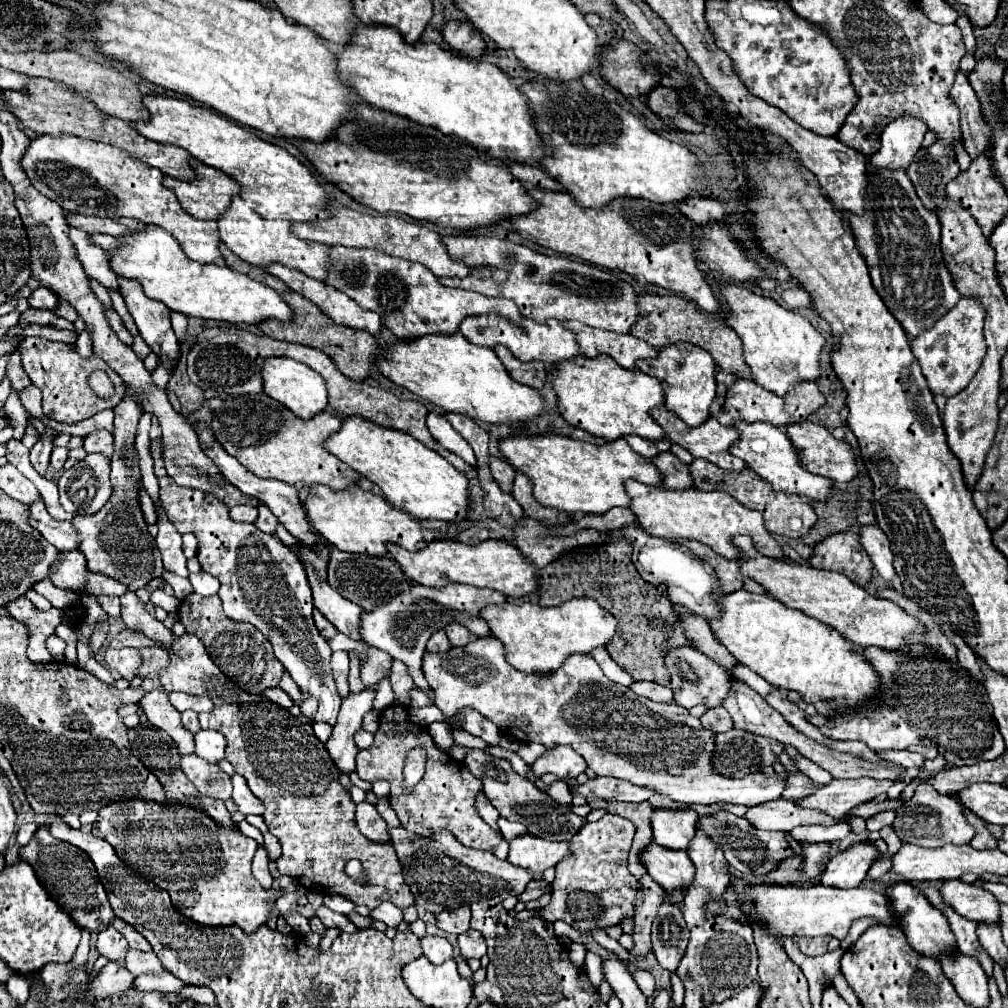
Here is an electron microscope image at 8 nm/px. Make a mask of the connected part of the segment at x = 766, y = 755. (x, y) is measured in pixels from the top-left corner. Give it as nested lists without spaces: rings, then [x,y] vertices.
[[[740,729],[714,735],[712,769],[724,777],[740,779],[760,767],[774,765],[782,745],[770,737],[760,737]]]

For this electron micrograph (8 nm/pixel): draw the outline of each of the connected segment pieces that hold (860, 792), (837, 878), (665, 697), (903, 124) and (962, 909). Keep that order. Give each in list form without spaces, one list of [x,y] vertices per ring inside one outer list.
[[[832,779],[828,785],[822,785],[816,789],[816,793],[804,797],[798,801],[800,807],[806,809],[818,809],[834,819],[844,819],[846,813],[870,799],[874,799],[880,793],[886,793],[886,789],[894,781],[878,781],[878,779]]]
[[[858,841],[852,847],[840,851],[832,861],[826,865],[820,883],[828,887],[860,887],[868,869],[872,867],[878,849],[870,841]]]
[[[632,683],[630,685],[634,689],[636,695],[648,697],[650,701],[660,701],[660,703],[672,703],[672,689],[664,687],[664,685],[656,685],[656,683]]]
[[[898,117],[882,133],[882,147],[870,157],[874,169],[908,169],[914,155],[918,153],[926,127],[914,117]]]
[[[948,879],[940,887],[940,895],[946,905],[970,921],[998,923],[1000,919],[1000,903],[982,887],[968,885],[960,879]]]

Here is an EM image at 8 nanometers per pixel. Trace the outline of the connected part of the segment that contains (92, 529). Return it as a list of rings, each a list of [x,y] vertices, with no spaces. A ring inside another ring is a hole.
[[[124,399],[120,405],[114,407],[114,457],[112,457],[112,495],[108,503],[100,509],[100,513],[94,513],[92,517],[74,517],[72,527],[80,537],[78,551],[84,553],[86,557],[86,567],[92,573],[102,573],[108,575],[128,587],[128,591],[138,591],[144,587],[148,581],[154,577],[160,577],[164,567],[162,567],[162,557],[156,547],[156,539],[148,533],[148,525],[142,517],[140,503],[138,503],[138,483],[140,483],[140,467],[138,467],[138,453],[134,451],[134,435],[136,435],[136,425],[142,415],[140,405],[136,405],[136,399]]]

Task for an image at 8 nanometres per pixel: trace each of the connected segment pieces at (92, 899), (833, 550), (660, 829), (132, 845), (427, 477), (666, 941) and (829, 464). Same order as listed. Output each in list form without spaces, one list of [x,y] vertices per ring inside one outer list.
[[[42,825],[32,841],[24,847],[20,847],[20,859],[28,861],[32,865],[32,869],[36,871],[36,877],[40,879],[40,883],[44,885],[44,889],[50,893],[50,897],[54,901],[58,901],[58,905],[72,915],[72,919],[76,919],[76,923],[82,927],[82,929],[88,929],[90,933],[100,933],[104,931],[112,917],[114,917],[114,911],[108,903],[108,895],[100,883],[100,877],[90,861],[90,857],[66,843],[66,841],[58,841],[54,839],[48,829]]]
[[[834,533],[820,541],[810,555],[810,565],[816,569],[838,571],[860,587],[866,587],[872,577],[872,561],[860,545],[858,533]]]
[[[654,809],[654,841],[666,849],[688,849],[696,833],[698,813],[692,809]]]
[[[126,799],[104,805],[98,811],[98,821],[92,833],[108,841],[116,855],[142,877],[152,879],[160,889],[170,893],[172,905],[178,913],[200,925],[240,925],[246,933],[254,933],[266,923],[270,907],[266,905],[266,891],[250,873],[252,857],[258,843],[238,831],[238,827],[224,827],[204,811],[178,803],[156,803],[144,799]]]
[[[358,415],[346,417],[340,431],[324,441],[324,449],[344,461],[348,467],[376,483],[390,505],[410,513],[416,519],[442,519],[448,523],[462,523],[468,513],[468,479],[428,449],[412,435],[380,427]]]
[[[664,901],[660,905],[660,911],[658,911],[656,921],[652,925],[652,949],[654,949],[656,961],[660,963],[660,967],[670,971],[670,973],[674,973],[678,963],[680,963],[680,959],[684,957],[686,945],[688,945],[688,927],[684,925],[684,915],[682,915],[680,907],[670,905],[668,901]]]
[[[804,421],[804,423],[788,425],[786,427],[786,435],[792,441],[796,453],[800,455],[800,463],[810,473],[818,473],[818,475],[822,475],[826,479],[832,479],[834,483],[846,483],[846,481],[852,481],[858,475],[858,467],[856,467],[856,461],[852,457],[850,445],[846,441],[838,441],[818,421]]]

